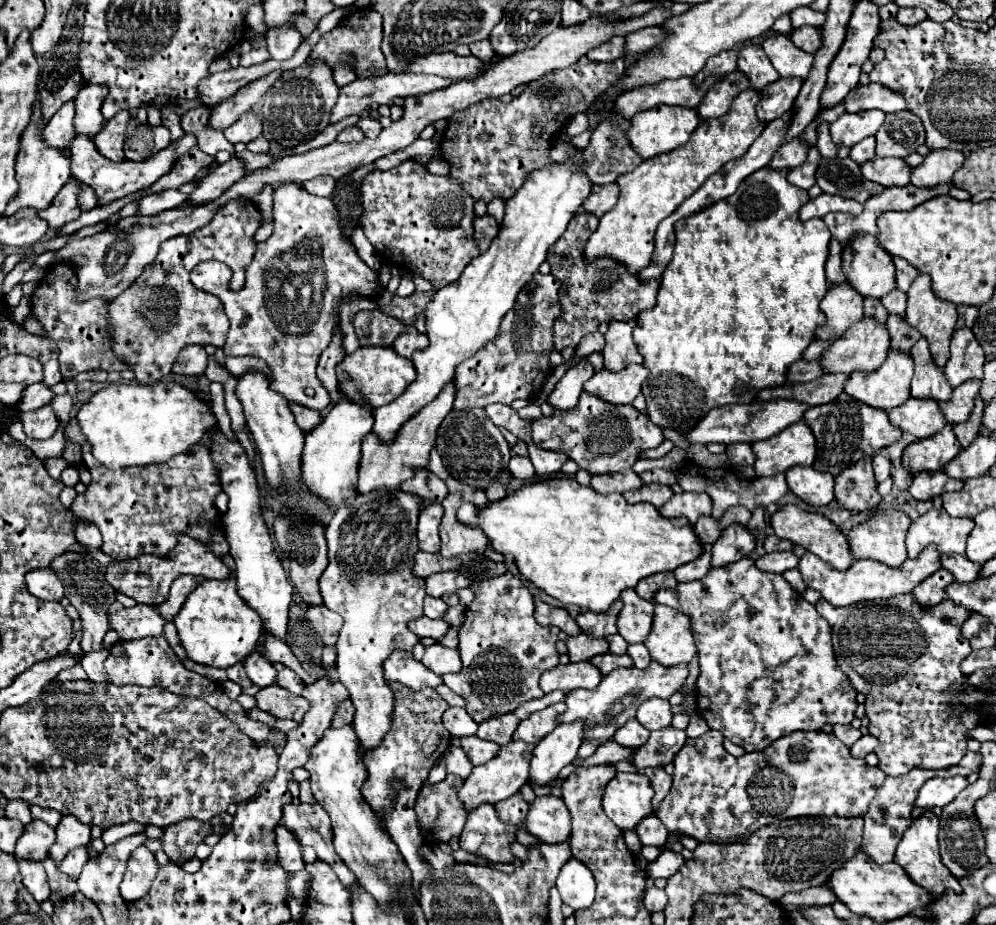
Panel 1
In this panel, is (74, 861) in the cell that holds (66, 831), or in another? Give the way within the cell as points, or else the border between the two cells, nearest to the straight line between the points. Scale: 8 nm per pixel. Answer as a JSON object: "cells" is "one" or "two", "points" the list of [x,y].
{"cells":"two","points":[[58,865],[65,859],[65,856],[67,856],[69,852],[74,851],[75,848],[87,847]]}

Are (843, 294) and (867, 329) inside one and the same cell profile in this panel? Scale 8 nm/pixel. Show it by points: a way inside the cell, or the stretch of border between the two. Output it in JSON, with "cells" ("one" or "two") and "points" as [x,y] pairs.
{"cells":"two","points":[[830,343],[838,340],[849,328],[859,323],[864,317]]}

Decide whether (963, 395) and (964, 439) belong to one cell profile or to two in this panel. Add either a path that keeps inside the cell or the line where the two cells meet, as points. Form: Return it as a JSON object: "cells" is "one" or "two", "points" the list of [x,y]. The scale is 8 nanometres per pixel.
{"cells":"two","points":[[952,425],[963,423],[964,421],[967,421],[969,419],[972,409],[974,408],[975,398],[979,395]]}

